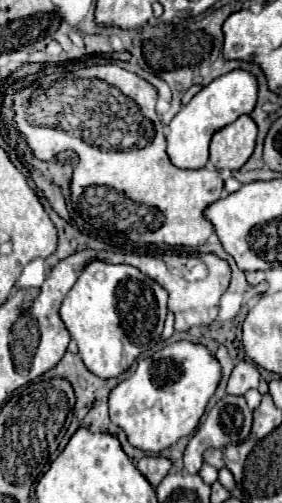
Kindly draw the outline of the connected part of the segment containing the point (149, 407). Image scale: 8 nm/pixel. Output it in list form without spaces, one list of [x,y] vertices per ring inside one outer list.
[[[179,340],[167,344],[149,358],[139,360],[137,370],[119,382],[109,394],[111,420],[121,426],[127,440],[145,452],[161,452],[181,436],[191,434],[221,380],[221,364],[199,342]]]

